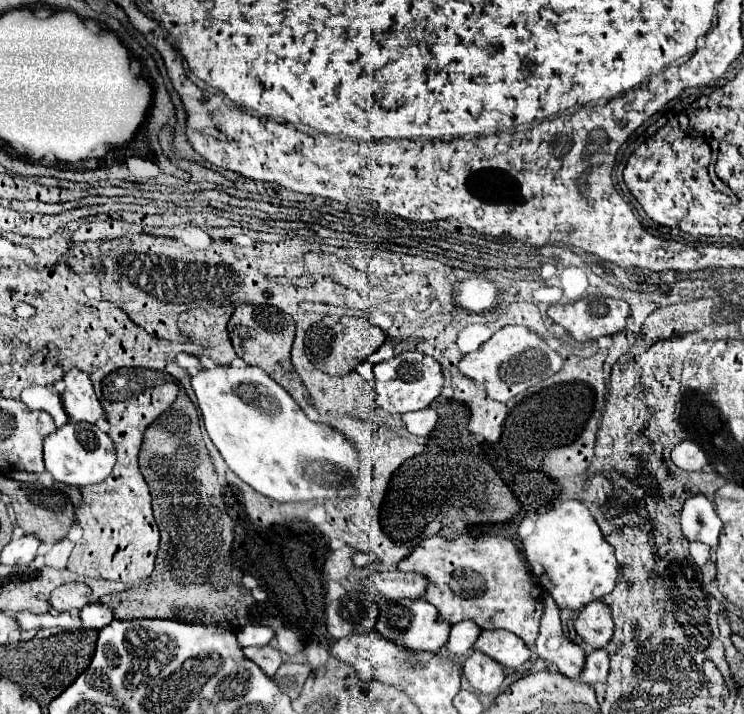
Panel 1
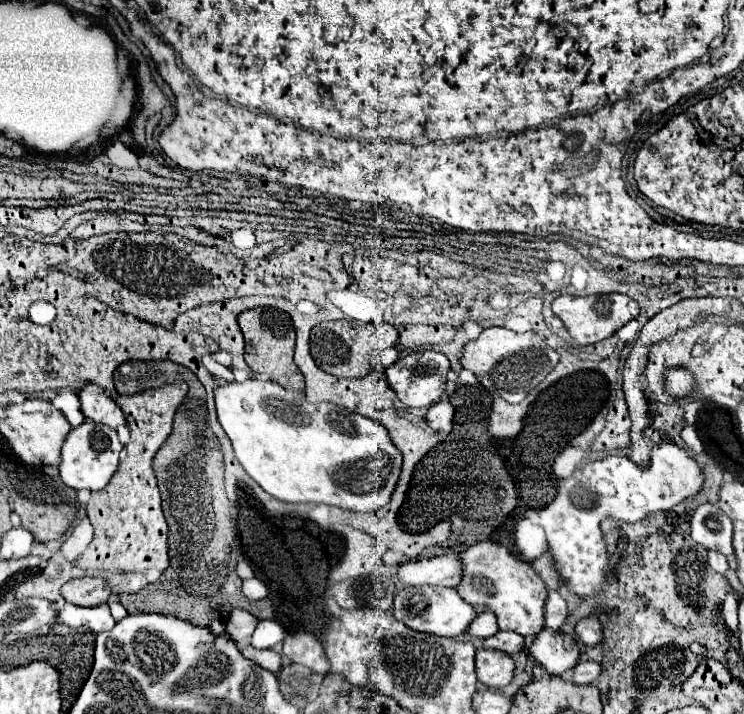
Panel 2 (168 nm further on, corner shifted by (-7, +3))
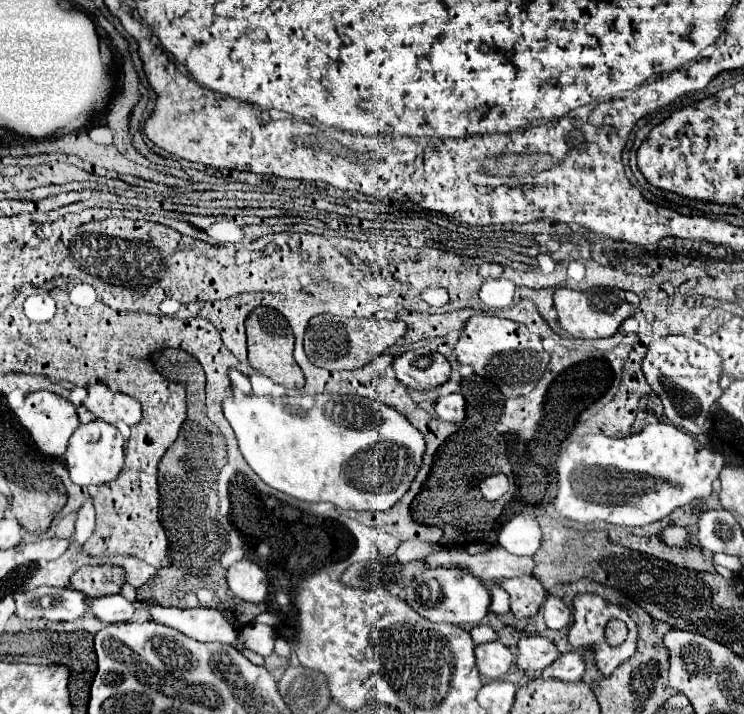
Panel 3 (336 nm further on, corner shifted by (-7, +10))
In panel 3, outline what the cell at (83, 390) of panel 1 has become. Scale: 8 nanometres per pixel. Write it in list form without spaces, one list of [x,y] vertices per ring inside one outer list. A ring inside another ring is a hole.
[[[96,382],[88,386],[88,396],[84,400],[84,406],[100,420],[108,424],[118,424],[124,422],[128,426],[134,426],[142,418],[140,404],[122,394],[122,392],[112,392],[104,382]]]

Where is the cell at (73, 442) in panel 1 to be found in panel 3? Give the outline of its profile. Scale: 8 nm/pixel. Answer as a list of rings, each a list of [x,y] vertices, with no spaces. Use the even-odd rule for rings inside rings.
[[[92,420],[88,424],[80,424],[80,428],[72,434],[66,454],[64,454],[66,468],[70,472],[70,478],[78,486],[90,486],[90,484],[106,484],[114,480],[124,464],[124,438],[118,432],[116,426],[104,422],[104,420]]]

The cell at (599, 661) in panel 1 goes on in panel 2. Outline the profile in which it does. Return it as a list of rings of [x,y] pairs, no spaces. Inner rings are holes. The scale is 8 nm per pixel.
[[[580,661],[570,671],[570,681],[576,685],[590,685],[600,675],[600,665],[594,661]]]

